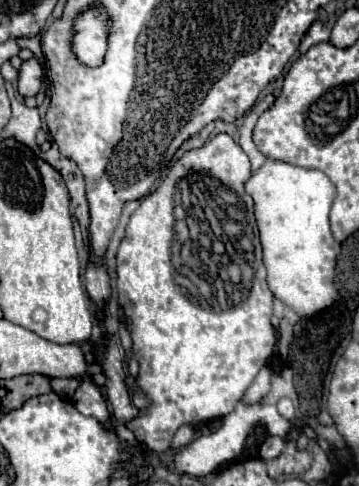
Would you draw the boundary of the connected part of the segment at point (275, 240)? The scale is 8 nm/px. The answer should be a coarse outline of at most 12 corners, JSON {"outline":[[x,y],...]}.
{"outline":[[266,160],[246,182],[272,294],[338,302],[324,172]]}

